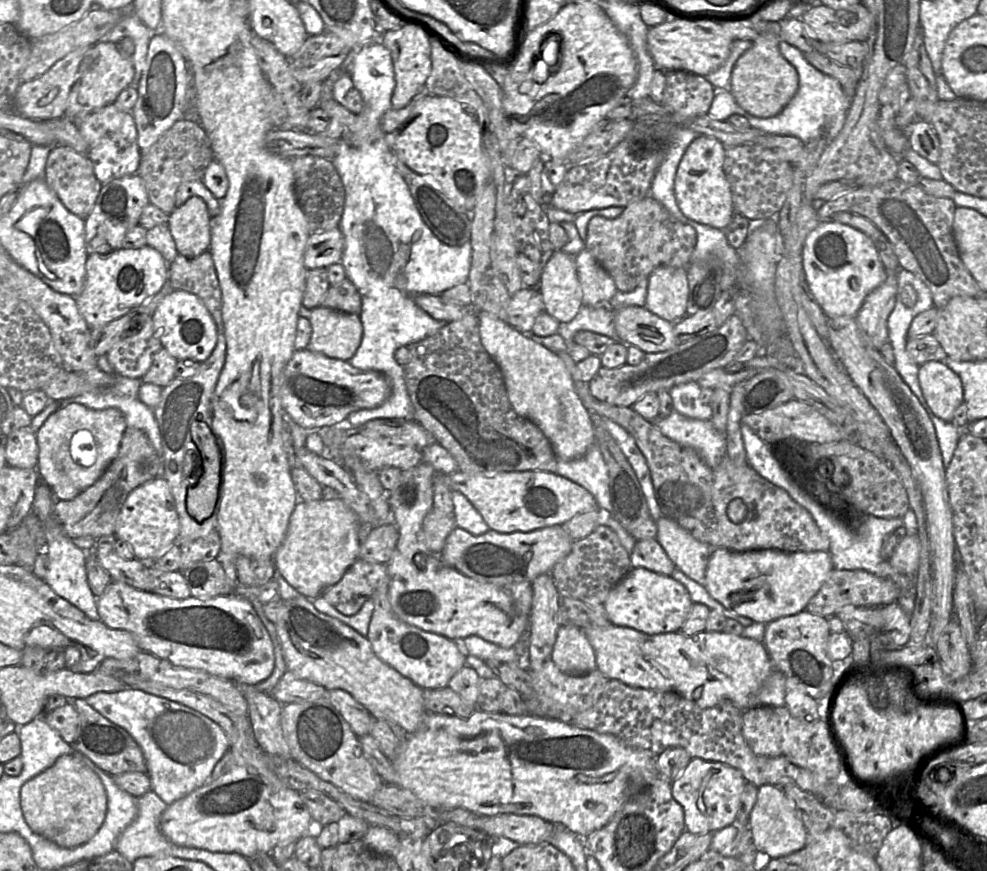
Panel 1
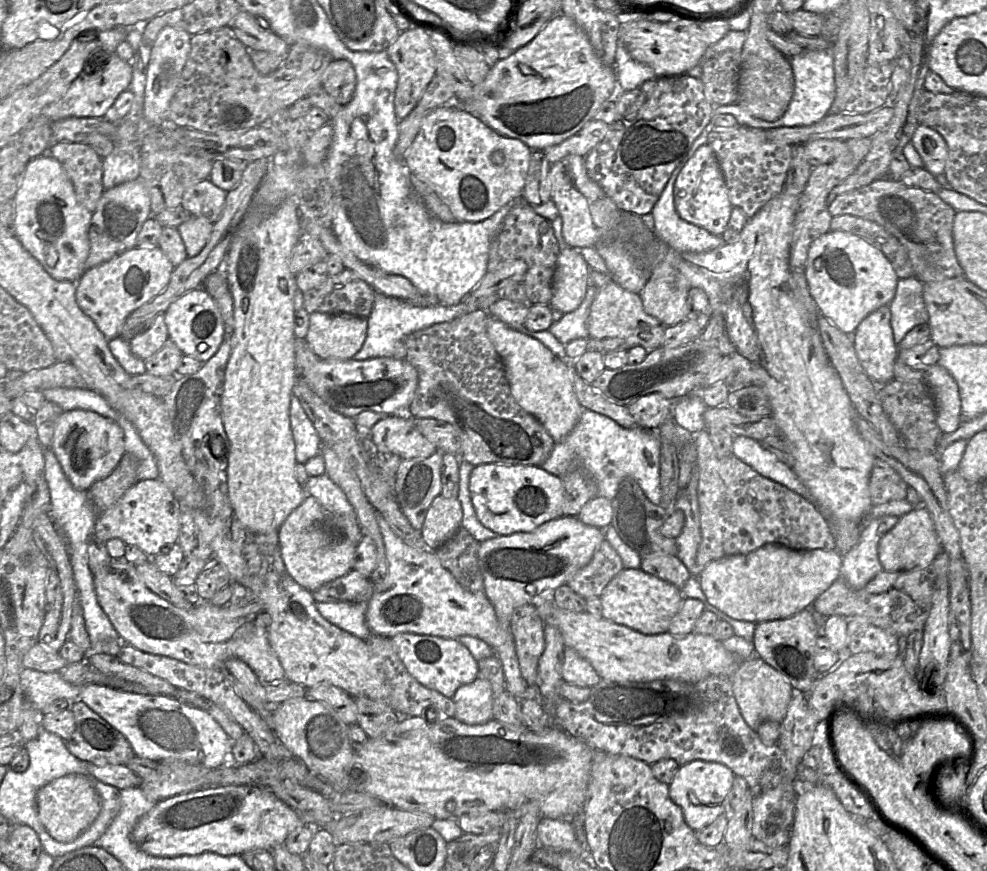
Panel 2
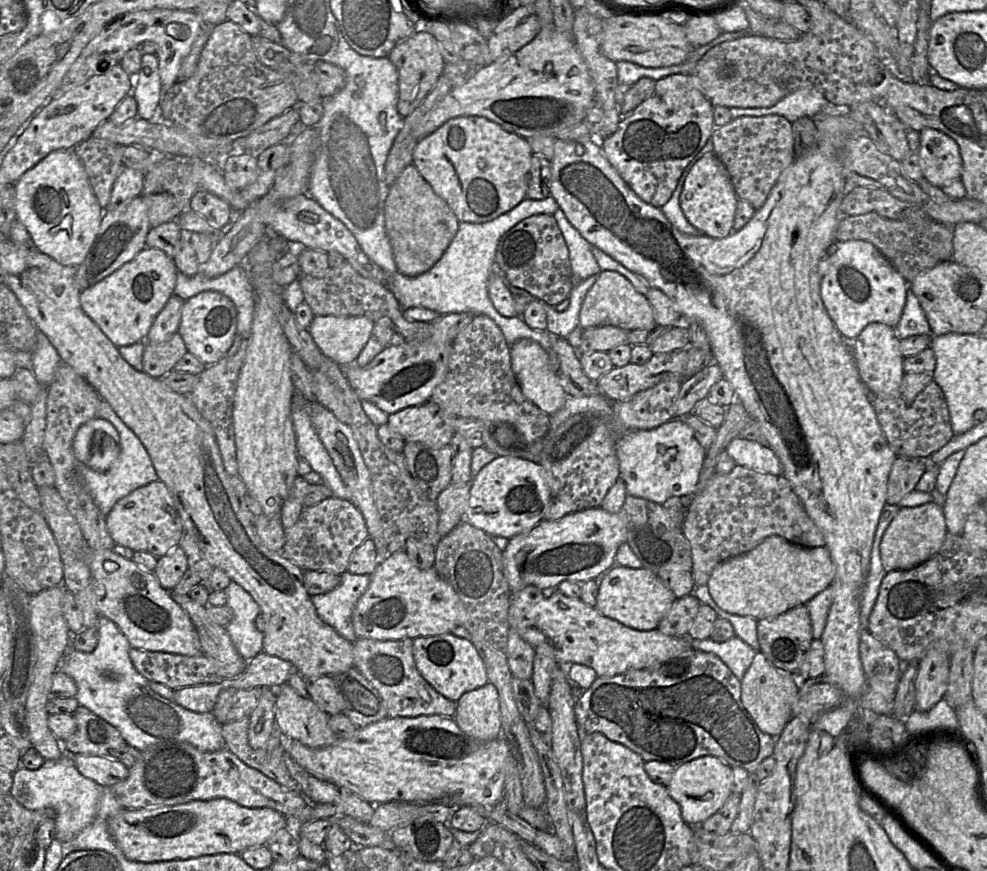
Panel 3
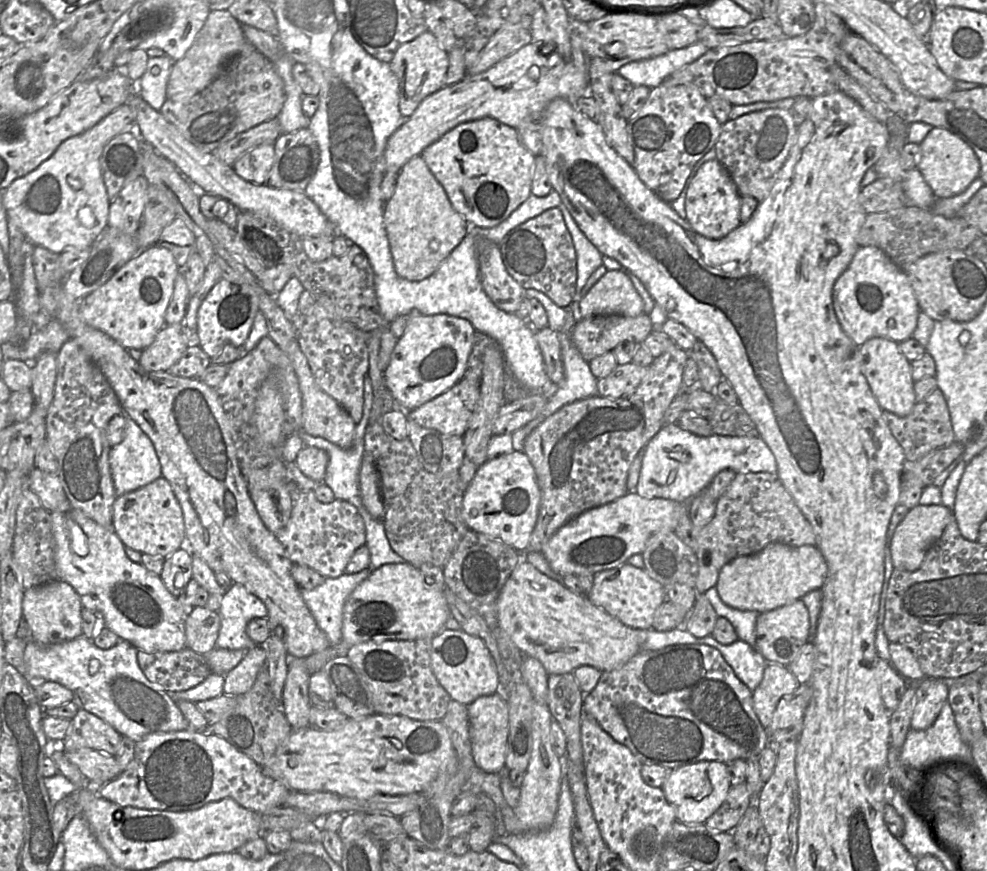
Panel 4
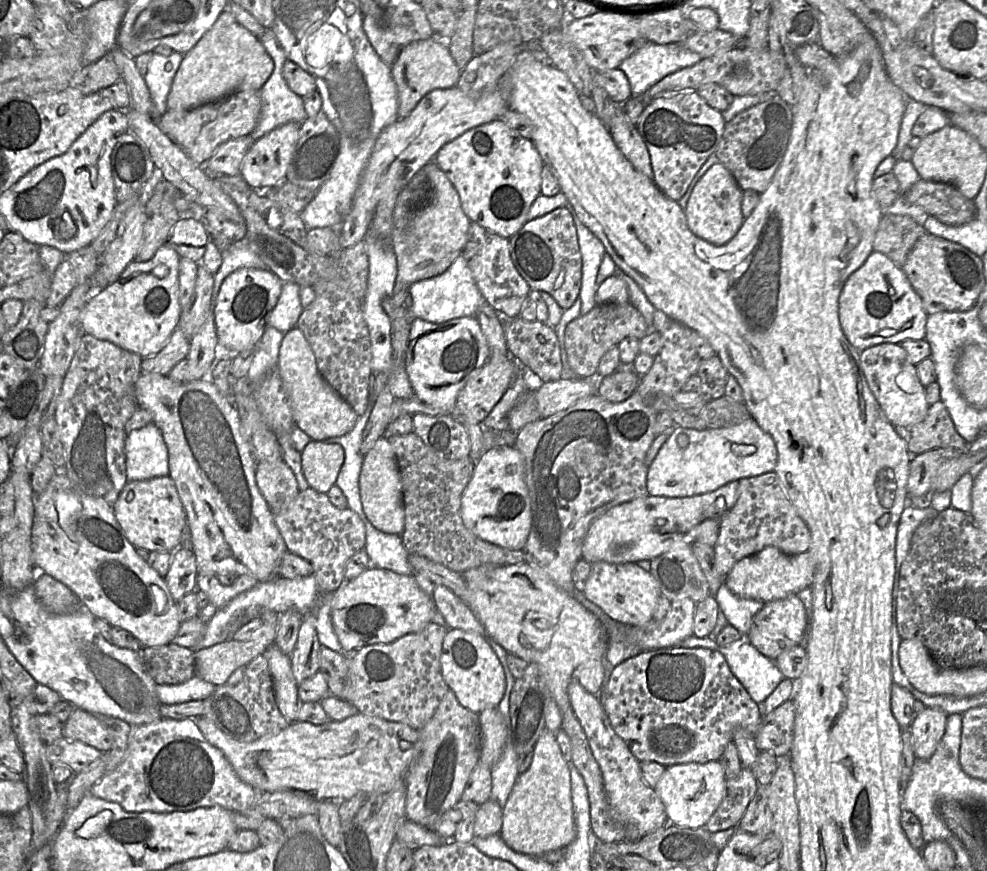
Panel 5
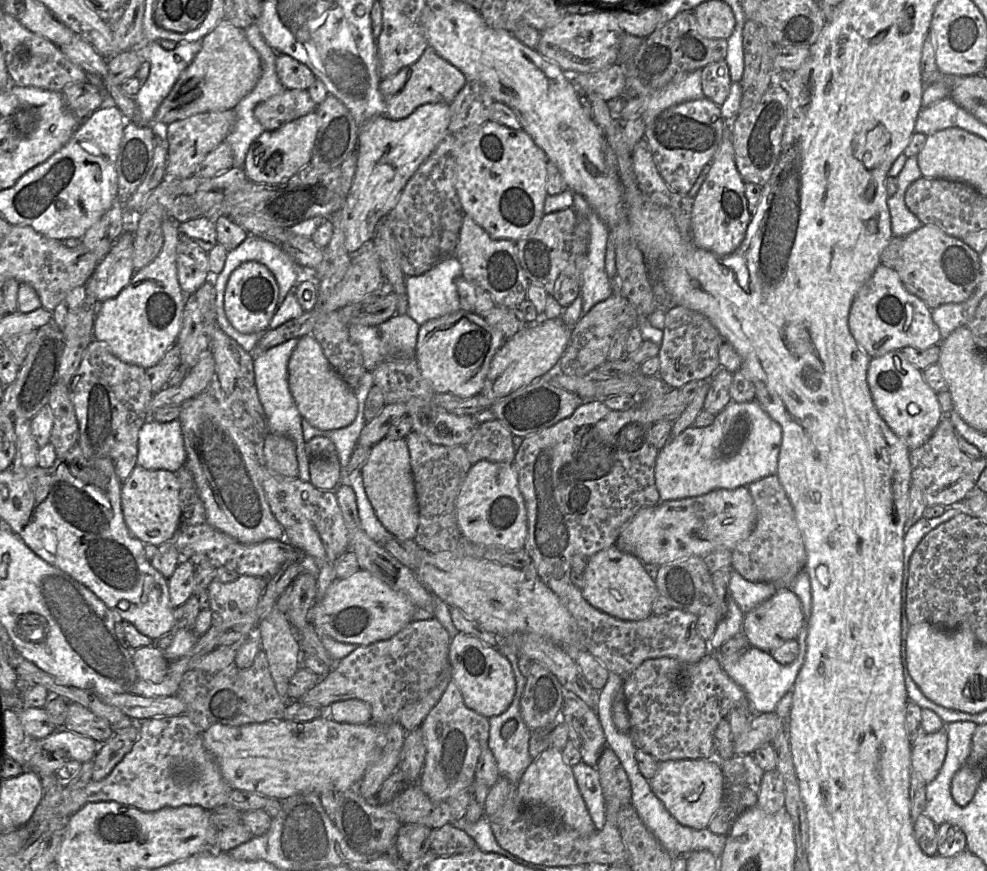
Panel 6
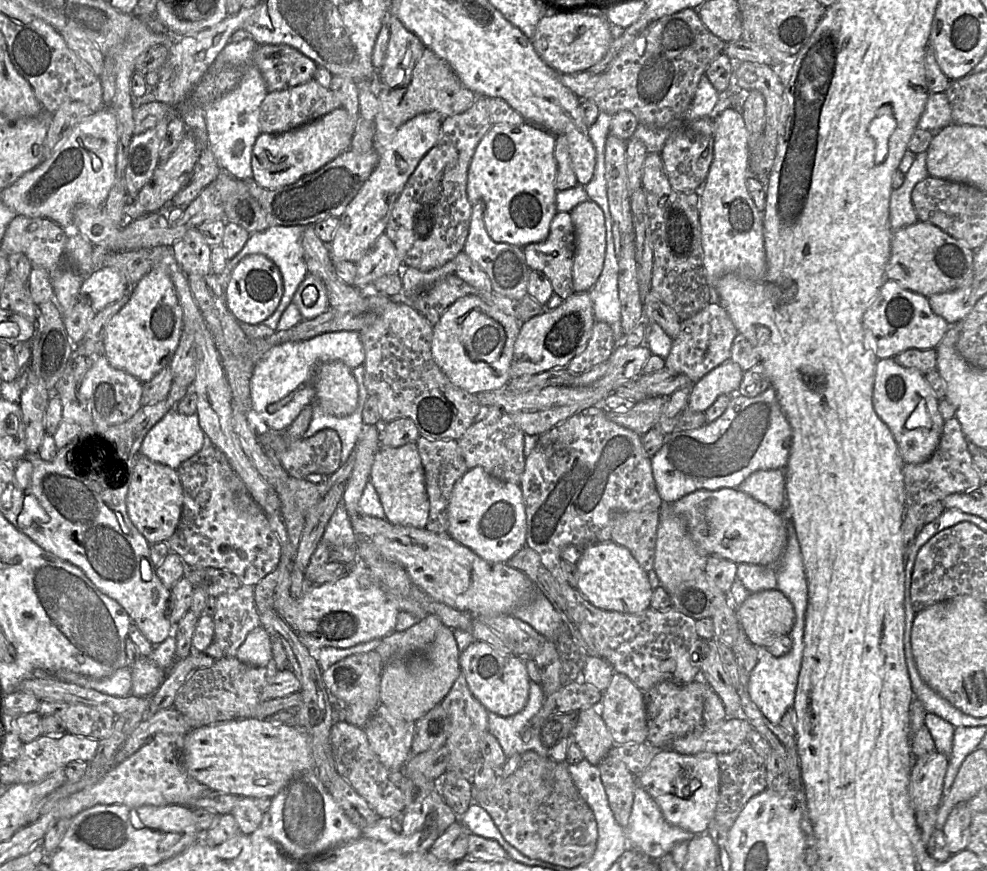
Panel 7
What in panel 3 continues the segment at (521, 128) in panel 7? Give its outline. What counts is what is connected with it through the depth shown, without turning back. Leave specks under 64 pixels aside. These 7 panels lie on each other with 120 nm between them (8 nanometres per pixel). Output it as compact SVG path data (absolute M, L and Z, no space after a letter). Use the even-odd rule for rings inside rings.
M481 116L455 117L422 138L413 151L412 164L433 190L448 204L460 222L491 221L526 198L533 152L527 139L506 131Z

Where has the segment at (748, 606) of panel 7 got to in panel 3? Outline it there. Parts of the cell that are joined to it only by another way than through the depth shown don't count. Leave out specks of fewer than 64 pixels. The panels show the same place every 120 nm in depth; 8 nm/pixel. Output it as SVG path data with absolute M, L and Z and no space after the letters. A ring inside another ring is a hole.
M805 605L794 607L773 618L758 620L757 637L760 651L777 669L798 676L813 638L812 624Z

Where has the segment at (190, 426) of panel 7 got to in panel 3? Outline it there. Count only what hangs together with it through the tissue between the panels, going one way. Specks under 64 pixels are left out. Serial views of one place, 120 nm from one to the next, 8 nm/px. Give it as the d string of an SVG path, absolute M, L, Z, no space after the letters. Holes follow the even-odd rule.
M101 400L98 404L97 415L109 421L118 431L120 439L119 455L112 466L103 472L94 471L82 463L79 463L79 468L94 503L104 515L107 515L119 499L141 486L159 480L159 477L142 442L104 400Z

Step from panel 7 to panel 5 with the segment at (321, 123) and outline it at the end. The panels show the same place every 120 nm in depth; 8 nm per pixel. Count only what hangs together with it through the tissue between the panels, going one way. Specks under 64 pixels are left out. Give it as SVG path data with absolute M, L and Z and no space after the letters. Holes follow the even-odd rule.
M289 122L254 141L240 164L239 174L254 190L265 190L285 181L299 138L301 123Z

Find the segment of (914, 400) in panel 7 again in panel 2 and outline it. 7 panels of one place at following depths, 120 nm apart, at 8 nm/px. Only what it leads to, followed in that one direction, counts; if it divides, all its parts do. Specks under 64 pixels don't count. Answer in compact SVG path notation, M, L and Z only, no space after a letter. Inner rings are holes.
M890 305L870 313L857 327L853 342L859 362L877 386L894 379L894 364L898 358L891 326Z

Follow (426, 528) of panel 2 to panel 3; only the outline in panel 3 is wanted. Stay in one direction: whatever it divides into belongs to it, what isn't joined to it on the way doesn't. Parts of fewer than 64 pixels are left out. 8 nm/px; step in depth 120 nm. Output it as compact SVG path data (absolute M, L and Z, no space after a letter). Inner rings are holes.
M471 483L450 484L435 500L438 511L438 533L446 536L463 519L467 509Z

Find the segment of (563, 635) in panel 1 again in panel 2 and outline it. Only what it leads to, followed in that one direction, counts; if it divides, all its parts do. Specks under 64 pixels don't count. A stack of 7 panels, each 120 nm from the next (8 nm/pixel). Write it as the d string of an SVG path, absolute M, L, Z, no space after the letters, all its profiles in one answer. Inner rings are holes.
M568 647L564 649L561 674L563 681L582 687L593 687L601 679L586 659Z

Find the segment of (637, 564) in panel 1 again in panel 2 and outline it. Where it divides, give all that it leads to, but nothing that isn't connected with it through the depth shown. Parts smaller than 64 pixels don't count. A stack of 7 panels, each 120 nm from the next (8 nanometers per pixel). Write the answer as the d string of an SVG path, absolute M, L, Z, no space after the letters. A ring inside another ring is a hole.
M672 555L648 556L643 558L640 569L675 585L680 590L692 576L687 567L676 556Z

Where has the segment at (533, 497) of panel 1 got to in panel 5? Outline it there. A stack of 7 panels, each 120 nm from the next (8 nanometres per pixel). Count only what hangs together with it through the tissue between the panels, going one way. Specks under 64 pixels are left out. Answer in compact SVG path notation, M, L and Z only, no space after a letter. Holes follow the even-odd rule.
M496 445L493 448L485 451L481 455L481 457L476 461L476 463L474 464L474 469L473 469L473 474L471 476L471 479L467 483L461 496L460 516L462 518L462 521L465 527L469 529L477 537L507 549L523 550L531 530L532 512L531 512L531 504L530 504L528 488L525 483L525 477L524 477L524 457L514 446Z

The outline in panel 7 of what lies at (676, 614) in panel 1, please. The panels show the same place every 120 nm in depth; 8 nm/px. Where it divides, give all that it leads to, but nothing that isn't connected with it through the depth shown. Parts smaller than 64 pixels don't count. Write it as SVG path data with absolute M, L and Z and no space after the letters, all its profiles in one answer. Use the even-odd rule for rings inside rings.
M613 541L584 547L584 552L576 566L577 589L596 608L626 614L641 613L650 608L654 590L647 572L626 547Z

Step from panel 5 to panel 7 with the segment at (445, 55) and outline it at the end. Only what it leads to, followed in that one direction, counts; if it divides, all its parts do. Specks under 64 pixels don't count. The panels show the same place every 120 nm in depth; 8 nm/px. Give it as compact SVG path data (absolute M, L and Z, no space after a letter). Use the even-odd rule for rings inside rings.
M425 48L415 65L408 85L390 88L380 82L378 101L384 116L395 128L399 128L413 117L427 112L438 112L443 118L461 114L474 103L477 95L464 87L451 67Z

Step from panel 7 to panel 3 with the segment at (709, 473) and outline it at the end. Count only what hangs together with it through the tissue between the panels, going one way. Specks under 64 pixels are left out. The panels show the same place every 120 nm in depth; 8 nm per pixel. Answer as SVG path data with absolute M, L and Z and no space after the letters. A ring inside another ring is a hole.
M671 419L651 430L623 431L617 438L615 451L619 461L619 478L625 483L627 495L660 505L672 496L694 495L697 492L698 477L707 452L696 440L692 429L680 419ZM735 438L730 441L725 450L736 465L761 474L783 474L782 464L771 447L765 447L750 439Z

